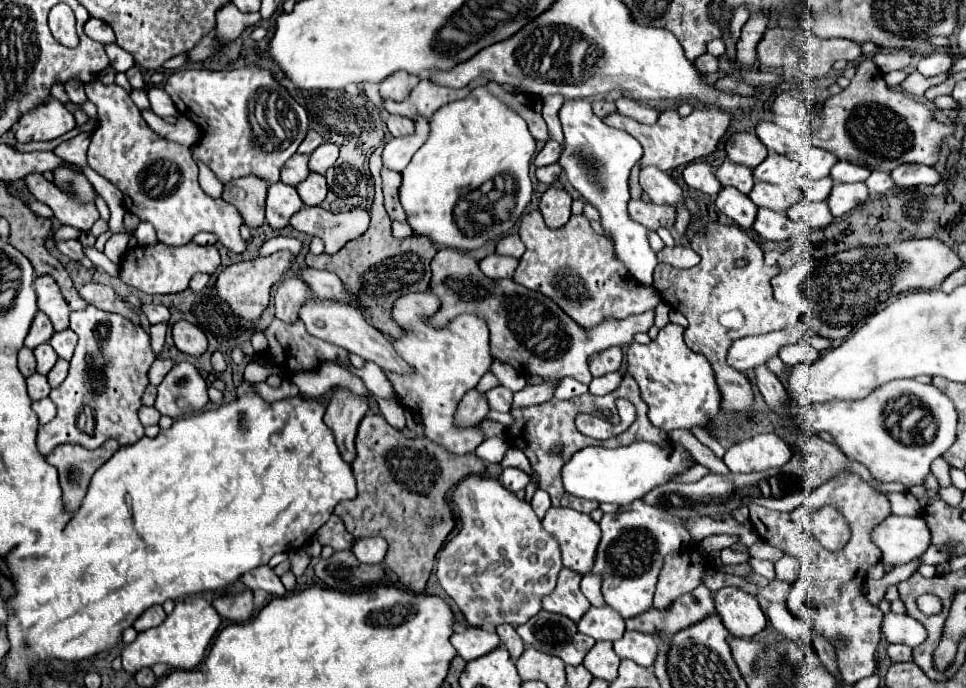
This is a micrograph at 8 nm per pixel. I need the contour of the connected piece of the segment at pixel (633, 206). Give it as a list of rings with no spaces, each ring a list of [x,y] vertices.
[[[630,199],[628,203],[628,215],[632,221],[644,225],[650,231],[656,231],[660,227],[670,229],[674,225],[676,219],[676,211],[674,207],[664,207],[664,205],[656,205],[656,203],[646,203],[642,199]]]

